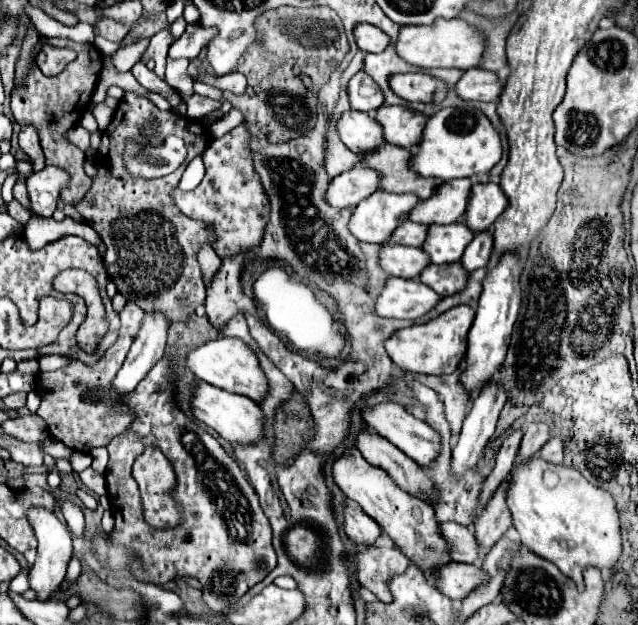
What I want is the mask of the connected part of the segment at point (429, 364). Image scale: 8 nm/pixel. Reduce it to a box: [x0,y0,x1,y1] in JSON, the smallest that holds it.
[385,306,475,374]

